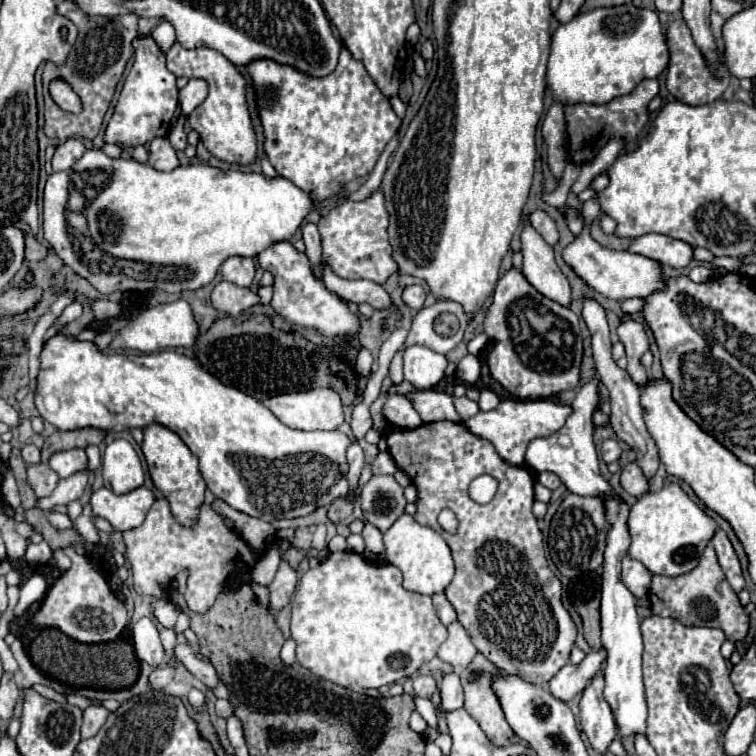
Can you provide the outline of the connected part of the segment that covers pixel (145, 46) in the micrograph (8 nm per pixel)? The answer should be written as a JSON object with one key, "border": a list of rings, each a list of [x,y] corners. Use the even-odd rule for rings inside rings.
{"border":[[[142,35],[134,39],[134,63],[120,91],[114,115],[106,127],[104,141],[122,147],[146,145],[154,137],[166,137],[170,131],[170,121],[178,107],[178,87],[176,75],[168,71],[166,57],[152,35]]]}

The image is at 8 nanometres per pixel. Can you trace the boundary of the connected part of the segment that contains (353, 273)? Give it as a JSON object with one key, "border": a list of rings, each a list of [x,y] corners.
{"border":[[[382,189],[362,201],[342,201],[328,215],[322,215],[318,223],[322,261],[342,279],[368,279],[376,285],[384,285],[390,275],[398,273],[398,265],[394,265],[394,257],[390,257],[388,227],[390,213],[386,213]]]}

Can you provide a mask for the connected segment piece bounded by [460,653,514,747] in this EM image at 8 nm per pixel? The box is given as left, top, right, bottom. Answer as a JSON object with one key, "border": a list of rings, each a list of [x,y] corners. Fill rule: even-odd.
{"border":[[[476,653],[472,663],[460,673],[460,681],[462,681],[462,687],[464,687],[464,709],[478,721],[478,725],[482,727],[482,731],[486,733],[486,737],[490,737],[490,741],[494,745],[506,747],[510,743],[510,737],[514,737],[514,731],[506,723],[506,717],[502,713],[502,705],[498,701],[498,695],[492,689],[494,673],[498,673],[498,671],[500,669],[492,661],[488,661],[482,653]]]}

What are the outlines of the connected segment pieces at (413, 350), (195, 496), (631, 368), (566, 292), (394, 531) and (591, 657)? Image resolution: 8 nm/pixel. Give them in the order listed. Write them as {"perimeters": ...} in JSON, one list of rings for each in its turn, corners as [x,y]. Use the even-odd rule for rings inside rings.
{"perimeters":[[[[412,345],[404,351],[404,379],[416,389],[430,389],[444,377],[448,361],[444,355],[434,353],[422,345]]],[[[150,425],[144,429],[142,453],[146,457],[154,487],[168,499],[176,521],[184,527],[192,527],[198,519],[200,507],[204,503],[204,491],[206,491],[204,479],[198,473],[198,459],[192,455],[192,451],[186,447],[186,443],[174,431],[166,429],[162,425]]],[[[626,315],[618,329],[618,339],[622,341],[622,345],[626,347],[626,357],[628,357],[628,367],[626,371],[630,373],[630,377],[634,379],[634,383],[644,385],[650,377],[646,373],[646,369],[640,365],[640,357],[644,351],[648,351],[648,335],[644,331],[644,325],[636,319],[632,319],[630,315]]],[[[526,223],[522,231],[522,273],[548,299],[568,307],[572,303],[572,289],[566,275],[560,271],[552,247]]],[[[404,513],[383,535],[386,560],[404,573],[404,589],[434,595],[442,593],[454,577],[454,561],[446,541],[430,527],[418,525],[412,515]]],[[[598,649],[598,651],[590,651],[582,663],[572,665],[566,663],[548,683],[550,693],[560,699],[560,701],[570,701],[574,699],[578,693],[582,693],[582,689],[590,683],[590,679],[600,671],[600,665],[606,661],[606,649]]]]}

